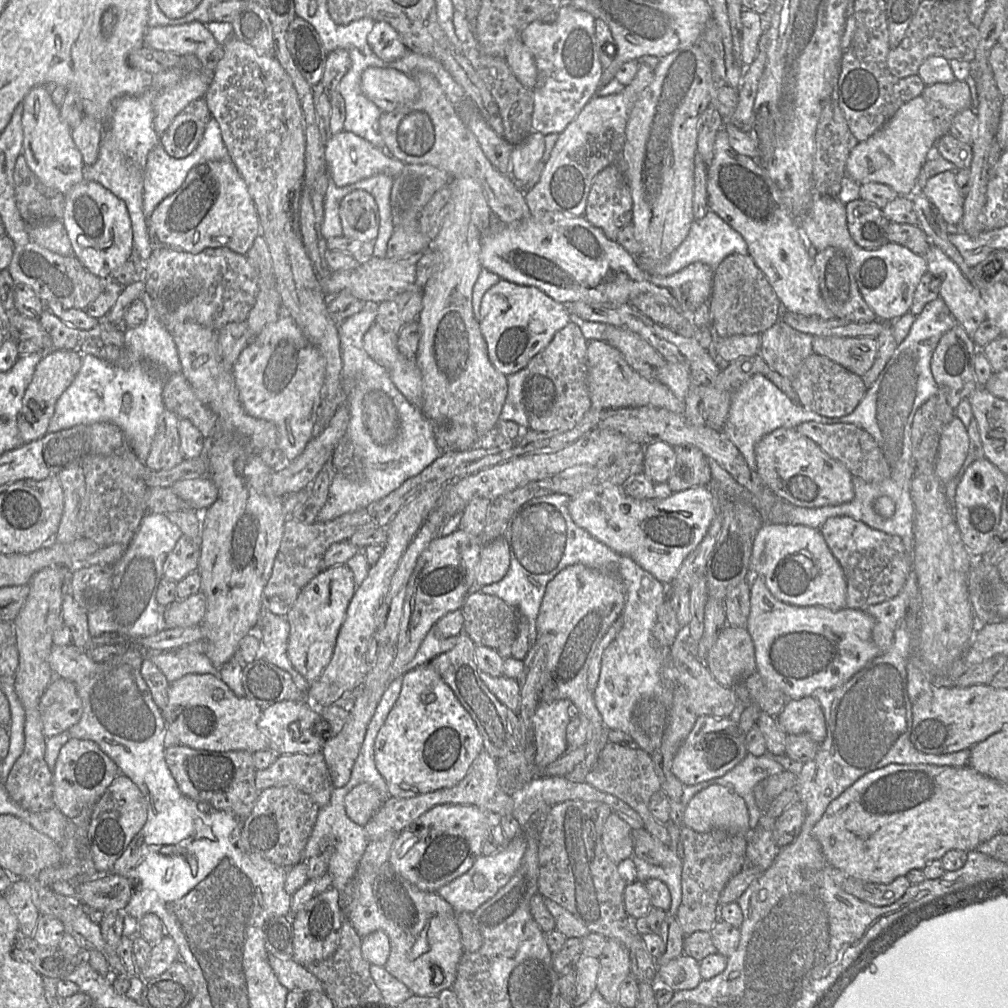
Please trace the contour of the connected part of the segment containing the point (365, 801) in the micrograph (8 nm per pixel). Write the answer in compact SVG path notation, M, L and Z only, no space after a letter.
M361 783L344 798L346 814L353 822L365 827L386 800L375 787Z

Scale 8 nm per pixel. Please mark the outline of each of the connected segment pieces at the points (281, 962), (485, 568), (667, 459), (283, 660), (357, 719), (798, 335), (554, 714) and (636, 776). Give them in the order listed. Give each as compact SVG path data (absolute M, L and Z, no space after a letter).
M269 954L268 961L279 982L289 991L323 991L320 980L294 959Z
M503 538L482 545L475 582L479 589L500 581L508 572L510 550Z
M653 442L644 448L643 472L653 484L667 482L675 463L675 449L665 442Z
M269 611L262 612L259 620L259 627L252 635L257 635L261 645L261 657L266 659L268 662L278 666L284 671L295 671L301 675L291 664L287 654L287 644L290 633L290 626L286 617L277 616Z
M379 647L378 658L375 664L370 667L364 682L355 692L355 702L351 710L348 712L349 717L347 722L337 735L328 738L323 745L321 752L328 767L332 784L336 788L344 787L350 780L351 772L358 757L368 724L375 713L384 690L390 683L390 666L394 661L395 655L395 647Z
M779 320L761 334L759 355L770 368L791 380L797 374L806 358L813 354L812 342L812 335L795 330L787 323Z
M568 699L539 703L533 717L536 742L535 764L539 771L567 750L566 729L570 723Z
M608 742L585 782L595 789L611 794L633 808L642 818L644 828L660 843L669 847L671 839L666 826L658 822L648 808L651 796L661 789L651 756L642 749L630 749Z

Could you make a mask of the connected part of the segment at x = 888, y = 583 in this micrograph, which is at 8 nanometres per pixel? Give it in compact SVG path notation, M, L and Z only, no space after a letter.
M848 516L828 518L819 531L844 571L846 607L864 610L899 594L912 571L912 555L907 552L899 536L872 529Z

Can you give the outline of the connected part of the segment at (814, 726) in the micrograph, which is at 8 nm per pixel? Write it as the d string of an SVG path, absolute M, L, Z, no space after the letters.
M813 696L788 700L776 718L787 734L806 735L819 745L826 738L824 713Z

